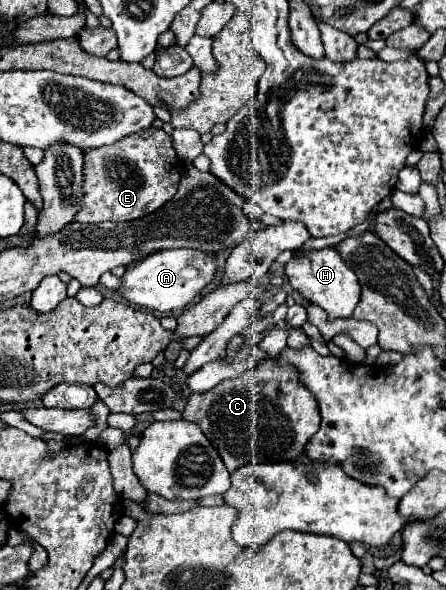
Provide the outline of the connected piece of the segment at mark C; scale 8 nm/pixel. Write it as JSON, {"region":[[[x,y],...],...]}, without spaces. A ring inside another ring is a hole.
{"region":[[[262,363],[262,365],[258,365],[256,369],[252,369],[252,371],[248,371],[248,373],[244,373],[244,375],[240,375],[240,377],[236,377],[236,379],[226,379],[224,383],[220,383],[220,385],[216,385],[212,391],[206,391],[206,393],[202,393],[202,395],[190,395],[190,399],[188,399],[188,405],[186,405],[186,409],[182,411],[182,415],[184,415],[184,419],[188,419],[188,421],[192,421],[192,423],[196,423],[202,431],[204,431],[204,435],[212,441],[212,445],[218,449],[218,453],[220,453],[220,457],[222,457],[222,461],[224,461],[224,465],[226,465],[226,469],[228,471],[234,471],[236,467],[242,467],[242,465],[246,465],[248,461],[252,461],[252,463],[280,463],[280,461],[288,461],[288,459],[296,459],[296,457],[300,457],[302,453],[304,453],[304,445],[308,443],[308,439],[318,431],[318,427],[320,427],[320,411],[318,411],[318,401],[316,401],[316,397],[300,383],[300,377],[298,377],[298,371],[296,371],[296,367],[280,367],[280,365],[276,365],[276,363]]]}

